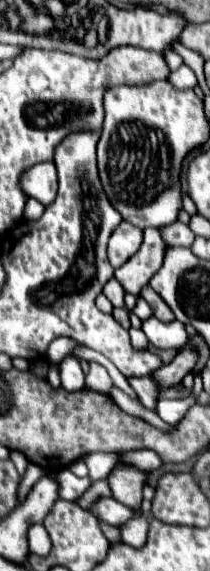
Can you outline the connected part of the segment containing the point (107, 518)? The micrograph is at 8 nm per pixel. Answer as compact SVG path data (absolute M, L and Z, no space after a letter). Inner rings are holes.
M97 499L97 501L93 501L93 505L89 507L89 511L97 517L97 519L101 519L101 521L105 521L105 523L109 523L109 525L115 525L115 527L119 527L119 525L123 525L131 515L133 515L133 511L131 509L125 509L125 505L121 505L121 503L117 503L115 499Z

